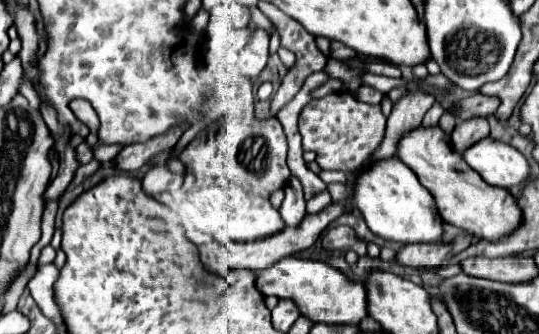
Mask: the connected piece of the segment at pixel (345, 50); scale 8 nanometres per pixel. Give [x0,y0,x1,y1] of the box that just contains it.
[331,41,357,59]

